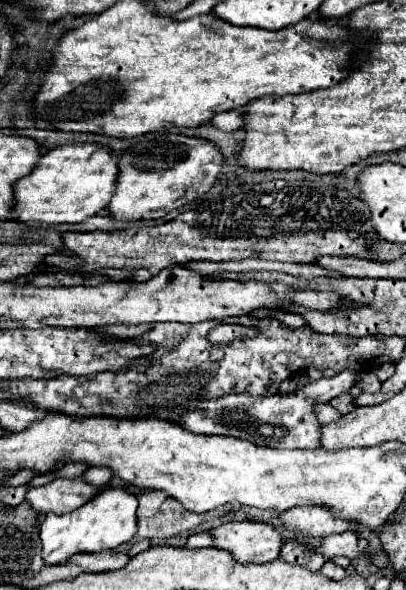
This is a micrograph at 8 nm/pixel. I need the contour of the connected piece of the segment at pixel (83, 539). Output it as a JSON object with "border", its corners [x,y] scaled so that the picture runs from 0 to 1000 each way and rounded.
{"border":[[[261,820],[222,851],[172,871],[118,871],[99,895],[103,946],[113,956],[153,956],[187,936],[251,936],[281,932],[305,919],[320,919],[340,898],[335,878],[340,844],[305,824]]]}

